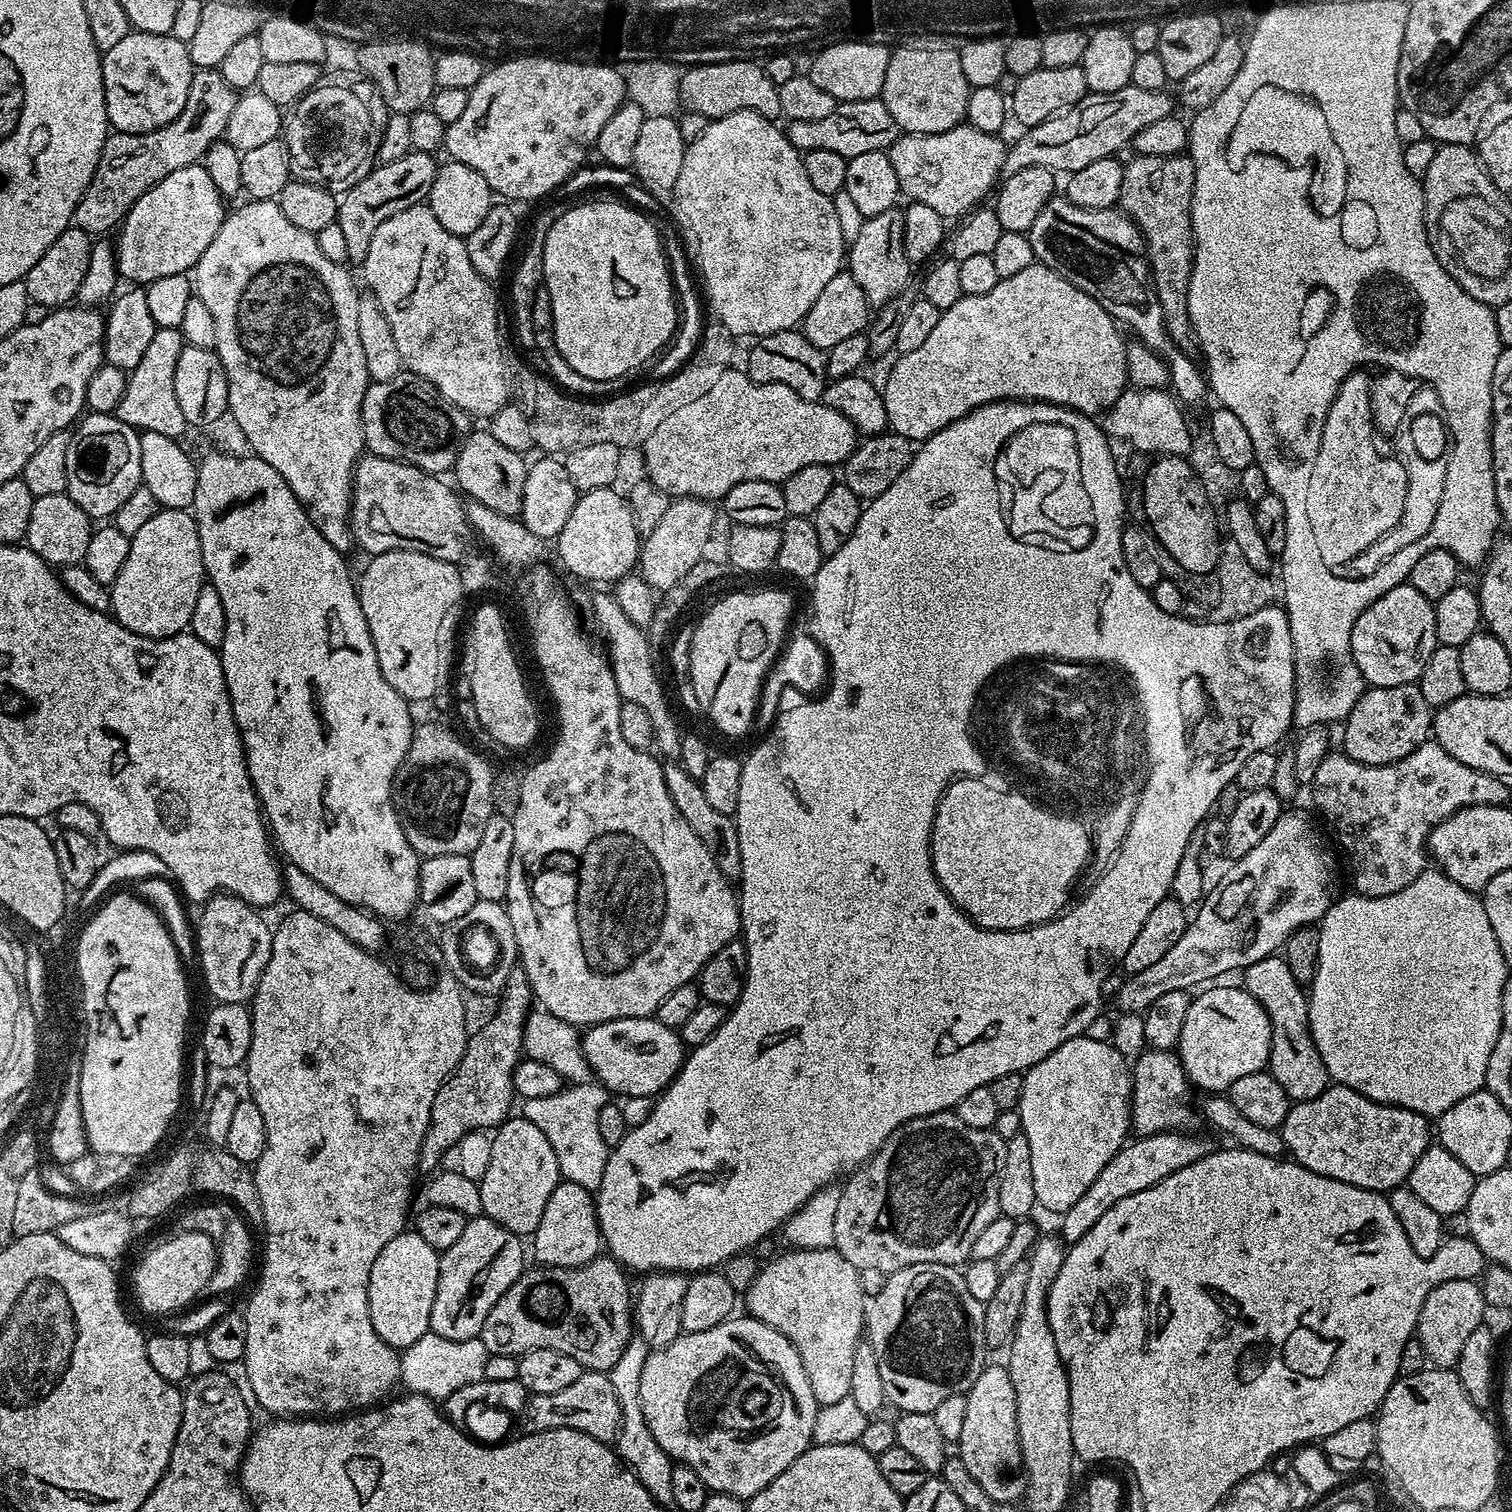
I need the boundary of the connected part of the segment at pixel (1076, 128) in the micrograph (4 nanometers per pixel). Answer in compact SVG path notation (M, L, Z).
M1127 84L1113 92L1089 92L1073 108L1065 108L1038 126L1021 131L1004 153L1003 175L1018 174L1026 166L1042 166L1054 174L1071 174L1098 162L1098 158L1116 156L1119 148L1127 149L1132 139L1146 126L1173 115L1174 96L1168 90L1141 90Z

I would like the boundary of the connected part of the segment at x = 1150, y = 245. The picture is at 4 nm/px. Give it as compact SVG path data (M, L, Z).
M1191 155L1136 156L1124 164L1119 207L1128 213L1144 235L1146 255L1152 269L1152 286L1165 310L1188 307L1192 273L1192 187L1194 162Z

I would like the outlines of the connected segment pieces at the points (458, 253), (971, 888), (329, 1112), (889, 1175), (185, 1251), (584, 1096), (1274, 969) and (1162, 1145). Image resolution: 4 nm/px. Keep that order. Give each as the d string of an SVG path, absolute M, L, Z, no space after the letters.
M427 203L415 204L406 210L398 210L394 218L386 218L378 230L374 230L374 238L370 238L370 250L366 250L366 258L362 265L364 280L367 291L373 292L382 306L382 314L386 314L386 322L390 322L390 330L394 330L394 343L398 345L400 363L413 376L421 376L426 382L430 382L454 406L458 406L462 411L467 412L469 417L484 416L491 418L498 410L502 410L504 404L510 400L510 368L504 365L504 348L500 345L500 308L496 305L496 292L491 283L470 266L470 254L466 254L464 245L465 237L450 234L438 218L428 209Z
M957 778L949 784L948 789L944 791L944 797L938 802L932 823L932 865L940 887L946 890L948 897L979 928L989 928L995 932L1017 932L1020 928L1030 928L1034 924L1045 924L1048 920L1055 920L1069 903L1068 891L1071 890L1076 875L1089 863L1089 859L1084 857L1084 832L1080 832L1080 828L1076 828L1072 820L1056 820L1056 816L1044 816L1044 812L1036 812L1036 808L1032 808L1028 800L1020 800L1020 793L1016 796L1000 796L1000 791L992 792L992 800L988 800L988 788L984 788L987 781L982 778L978 784L964 784L964 792L960 792L960 781Z
M292 910L292 913L290 913L280 925L275 925L272 934L270 962L266 962L266 970L260 975L256 993L252 995L250 1001L252 1041L250 1042L250 1050L248 1051L248 1059L246 1061L246 1069L248 1068L248 1088L252 1091L249 1092L250 1099L256 1103L258 1110L262 1110L262 1119L266 1122L266 1150L262 1150L262 1158L254 1165L257 1198L261 1200L262 1214L264 1215L262 1223L262 1229L264 1229L264 1244L262 1240L264 1265L262 1265L261 1268L259 1265L258 1276L260 1272L260 1281L257 1282L256 1289L253 1290L252 1297L248 1300L248 1305L243 1305L242 1308L244 1321L246 1322L246 1350L244 1351L243 1362L245 1364L247 1377L250 1378L250 1387L254 1390L259 1407L263 1410L265 1408L268 1412L273 1412L271 1415L276 1418L339 1418L345 1414L355 1414L361 1410L368 1410L373 1406L379 1405L381 1401L389 1395L387 1392L390 1391L392 1387L397 1387L397 1385L400 1384L400 1352L395 1348L391 1348L386 1342L382 1342L382 1338L378 1338L378 1330L374 1330L374 1326L370 1322L370 1306L368 1305L370 1266L374 1266L374 1258L378 1258L378 1254L382 1254L386 1242L390 1242L390 1238L394 1238L400 1232L405 1231L407 1224L404 1223L406 1223L407 1220L409 1223L410 1212L408 1216L408 1203L412 1200L412 1183L415 1182L416 1178L418 1179L417 1164L419 1162L419 1150L423 1144L423 1138L427 1132L428 1123L430 1122L431 1106L434 1103L434 1096L437 1094L444 1080L446 1080L454 1068L458 1066L458 1062L462 1058L462 1054L468 1045L470 1027L468 1028L468 1012L464 1009L464 996L466 997L466 992L465 989L460 987L460 983L457 982L455 975L437 975L434 982L429 983L427 988L411 988L410 985L404 983L403 979L398 975L397 969L395 972L386 961L379 960L380 958L379 955L370 953L365 948L359 948L357 944L350 942L350 938L346 938L346 934L338 934L338 930L334 930L334 926L329 926L327 922L322 922L322 918L314 918L314 914L306 914L299 910Z
M955 1111L926 1114L906 1122L901 1128L894 1130L890 1134L890 1138L886 1138L886 1142L868 1159L867 1164L857 1168L843 1181L838 1198L838 1210L834 1213L834 1247L836 1251L840 1252L842 1258L846 1258L846 1262L853 1264L862 1274L868 1274L868 1272L891 1274L915 1264L963 1265L971 1257L972 1247L978 1234L982 1234L982 1229L989 1222L994 1222L994 1218L1000 1215L998 1182L1000 1181L1002 1162L1006 1162L1006 1141L998 1138L998 1134L990 1128L966 1126L966 1122L962 1122L962 1118L958 1118Z
M176 1232L157 1248L150 1249L132 1276L141 1310L165 1314L187 1309L197 1299L195 1296L207 1289L216 1269L217 1247L217 1241L204 1233Z
M599 1082L567 1085L558 1094L530 1098L521 1103L521 1115L534 1123L550 1141L558 1160L559 1172L564 1180L596 1192L604 1184L609 1146L604 1142L598 1127L600 1110L611 1101L611 1093Z
M1273 954L1254 962L1243 970L1244 983L1247 990L1266 1010L1270 1018L1270 1054L1267 1071L1272 1073L1274 1082L1286 1090L1289 1101L1318 1098L1330 1086L1330 1077L1326 1070L1326 1062L1322 1062L1322 1054L1318 1054L1318 1046L1314 1046L1314 1038L1310 1030L1308 1017L1308 997L1305 989L1290 974L1290 966L1286 966L1283 955Z
M1191 1131L1183 1132L1159 1132L1150 1136L1136 1136L1129 1139L1123 1148L1106 1162L1106 1167L1102 1169L1102 1174L1090 1182L1090 1190L1078 1198L1078 1202L1067 1205L1063 1209L1064 1221L1058 1229L1059 1235L1063 1237L1069 1245L1074 1245L1114 1206L1114 1202L1122 1202L1130 1194L1138 1194L1138 1190L1150 1190L1162 1178L1170 1178L1170 1174L1178 1174L1178 1170L1183 1170L1194 1162L1198 1162L1200 1156L1209 1156L1214 1150L1214 1144L1211 1144L1204 1136L1191 1136Z

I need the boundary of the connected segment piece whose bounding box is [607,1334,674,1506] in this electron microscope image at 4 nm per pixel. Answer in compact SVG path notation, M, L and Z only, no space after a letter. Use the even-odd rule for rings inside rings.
M639 1334L632 1335L626 1350L622 1350L622 1358L618 1358L618 1362L614 1362L614 1366L607 1373L620 1403L620 1429L614 1441L614 1448L621 1461L632 1469L638 1482L642 1482L642 1486L650 1490L650 1494L659 1504L668 1506L672 1504L670 1474L674 1462L666 1454L666 1450L658 1446L654 1434L650 1434L650 1426L646 1426L646 1418L642 1414L642 1406L638 1398L638 1382L642 1378L642 1366L646 1364L649 1351L648 1344Z

